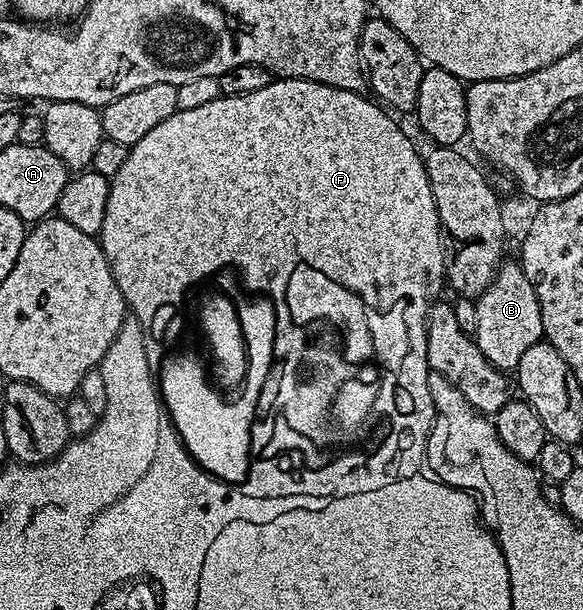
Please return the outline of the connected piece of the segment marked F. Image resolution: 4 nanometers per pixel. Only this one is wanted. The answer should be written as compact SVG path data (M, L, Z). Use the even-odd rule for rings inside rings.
M277 77L270 84L266 84L266 88L258 88L258 92L225 94L214 100L210 100L209 103L199 105L198 108L191 108L190 111L177 110L174 116L170 116L170 120L162 120L162 124L158 124L152 131L146 132L146 136L142 136L142 140L138 140L130 147L128 155L126 156L126 161L122 164L122 168L118 168L118 172L110 180L110 196L106 200L106 220L102 224L102 228L98 235L100 247L104 249L104 255L110 264L110 272L114 276L114 280L122 292L124 301L130 307L131 313L141 322L147 321L147 317L153 319L156 316L156 306L160 306L160 302L176 298L176 296L182 292L182 288L186 286L186 282L190 282L192 278L200 276L204 270L218 272L216 266L223 266L225 270L232 272L233 270L237 270L238 273L244 276L252 277L256 291L262 291L266 294L269 293L268 298L272 301L272 306L264 298L244 298L237 304L236 318L240 323L234 322L229 326L229 318L222 314L216 314L212 318L214 327L223 328L220 358L228 358L228 366L225 368L225 371L230 373L228 382L222 383L219 387L222 393L217 389L209 377L207 377L208 379L204 378L204 376L206 376L206 366L196 366L196 362L192 362L192 358L169 358L170 364L166 364L166 370L158 370L158 376L166 376L166 386L158 386L158 389L160 392L166 392L166 388L168 388L172 394L167 394L167 396L182 396L182 406L190 408L192 412L200 412L200 416L194 418L194 420L200 420L200 424L228 424L228 436L236 436L236 444L238 444L238 446L246 442L246 448L252 448L252 427L257 419L282 420L282 425L287 428L290 434L320 434L320 436L294 436L294 438L320 438L320 440L298 440L298 442L330 442L330 444L336 442L336 446L344 446L344 494L352 494L352 490L372 490L372 486L384 486L384 482L392 482L392 478L398 481L403 478L410 478L410 472L415 470L417 464L420 463L420 455L423 454L422 444L427 439L428 433L434 428L432 418L434 422L438 414L438 411L436 411L432 403L430 384L428 383L430 371L428 369L428 361L426 360L426 320L428 319L429 308L432 307L433 302L441 297L440 289L445 289L446 286L446 253L444 254L444 246L440 243L440 238L442 239L442 227L440 225L440 217L438 216L438 208L434 204L434 192L430 192L430 180L426 176L424 158L422 154L416 151L415 144L408 139L407 132L391 118L393 115L389 113L383 105L373 101L371 97L368 97L368 99L363 98L364 96L363 93L355 90L334 88L333 86L322 84L321 82L311 82L305 78ZM344 290L350 292L350 294L354 294L354 296L358 298L358 302L360 302L360 308L356 308L356 310L360 310L360 316L358 316L358 320L352 322L352 324L344 322ZM274 358L278 359L278 380L290 380L290 386L300 386L298 398L294 398L294 400L282 404L280 406L280 412L276 413L276 415L274 414L275 405L273 403L260 404L262 393L266 386L266 380L272 378Z

